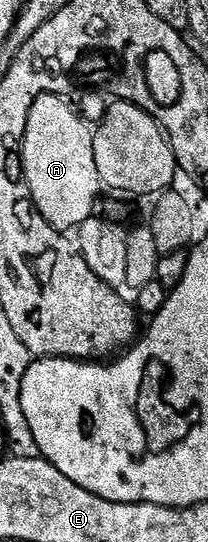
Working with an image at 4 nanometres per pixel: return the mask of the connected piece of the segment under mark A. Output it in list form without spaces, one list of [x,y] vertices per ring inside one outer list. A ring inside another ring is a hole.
[[[43,93],[34,100],[23,139],[23,175],[30,188],[36,211],[42,219],[49,222],[57,232],[71,232],[94,215],[95,204],[103,185],[95,163],[94,131],[80,113],[74,107],[72,109],[63,98],[58,93]]]

